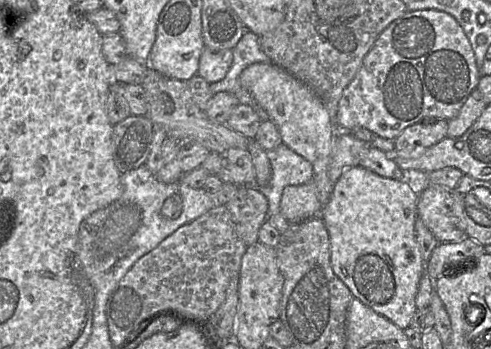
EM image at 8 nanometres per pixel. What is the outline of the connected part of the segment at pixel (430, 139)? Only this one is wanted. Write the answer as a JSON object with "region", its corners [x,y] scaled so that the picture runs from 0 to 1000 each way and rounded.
{"region":[[[859,347],[831,361],[802,401],[804,436],[859,438],[910,393],[912,347]]]}

